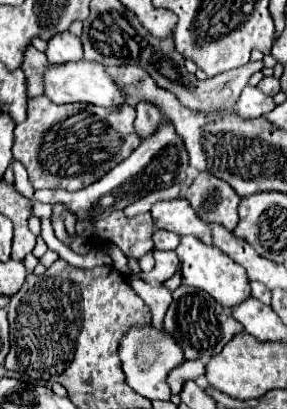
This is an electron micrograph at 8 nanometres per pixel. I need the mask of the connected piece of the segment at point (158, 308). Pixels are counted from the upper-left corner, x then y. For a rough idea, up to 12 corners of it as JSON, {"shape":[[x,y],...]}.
{"shape":[[129,277],[129,285],[147,303],[153,325],[163,329],[171,291],[163,283]]}

